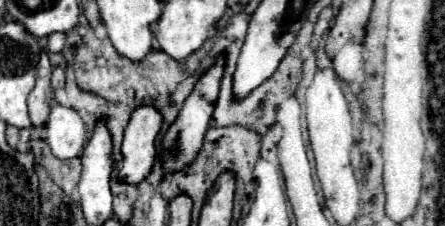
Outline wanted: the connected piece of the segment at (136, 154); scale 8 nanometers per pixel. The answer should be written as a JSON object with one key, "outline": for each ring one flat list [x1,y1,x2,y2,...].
{"outline":[[140,106,134,110,122,142,124,162,120,168,120,180,128,184,140,184,154,166,156,160,156,136,162,128,162,114,154,106]]}

